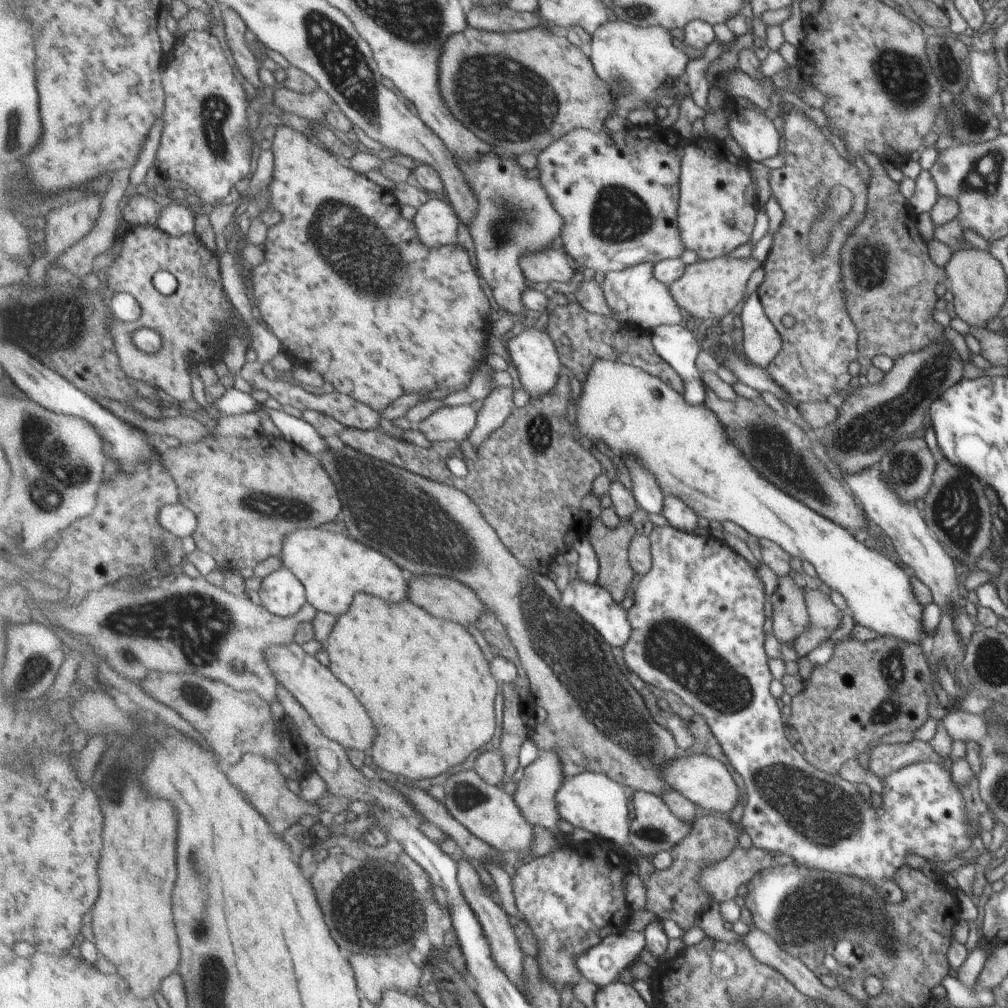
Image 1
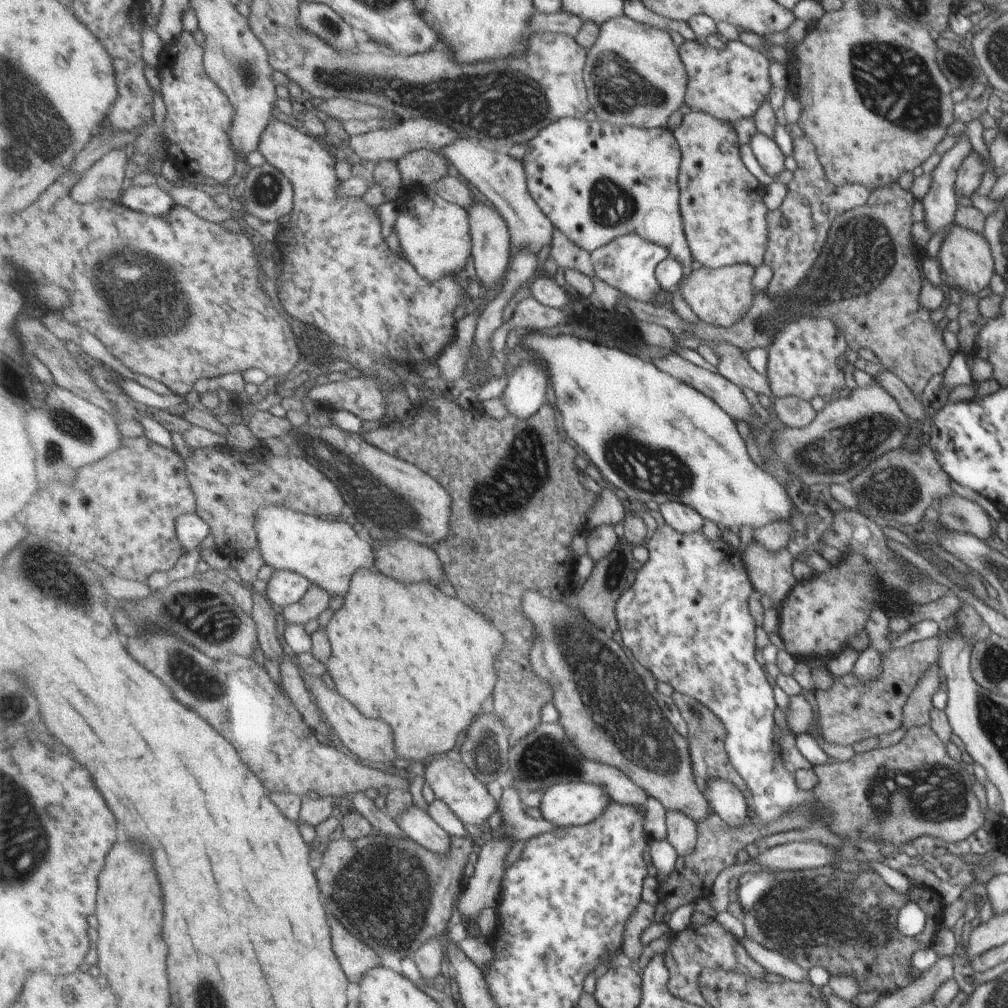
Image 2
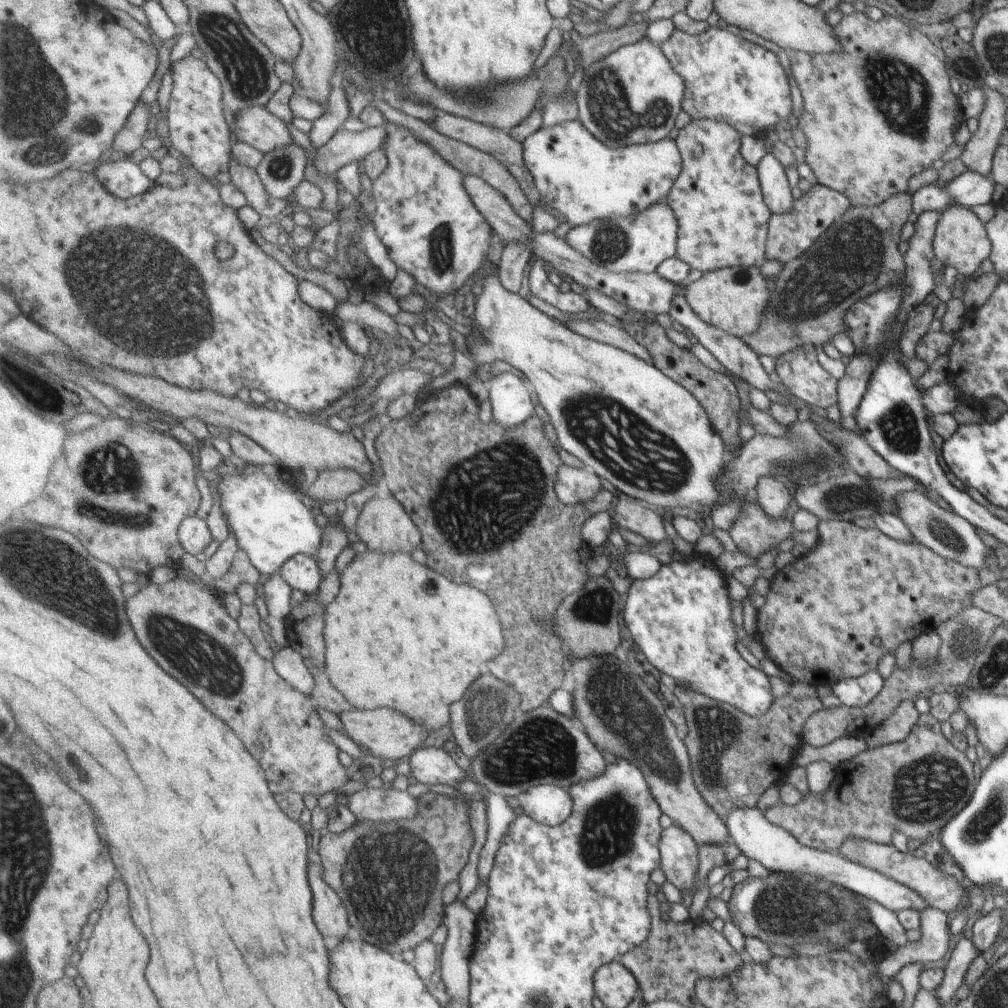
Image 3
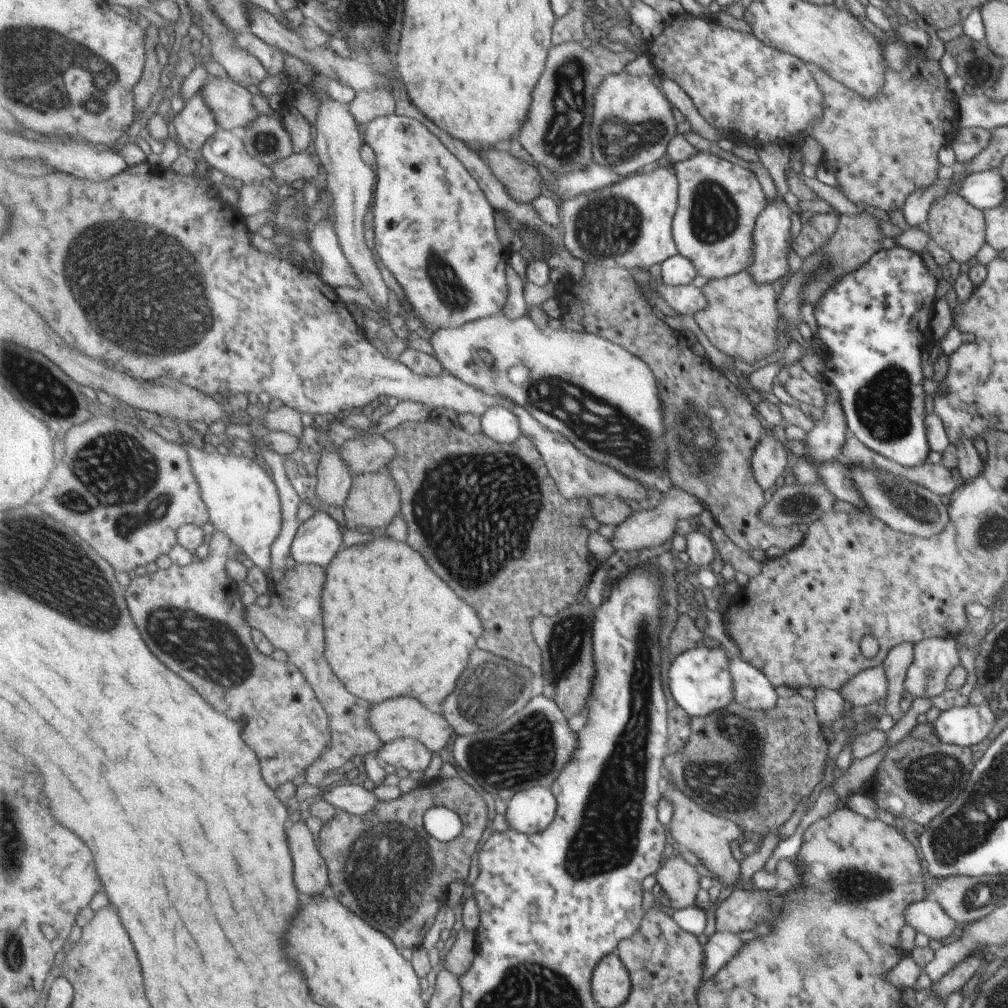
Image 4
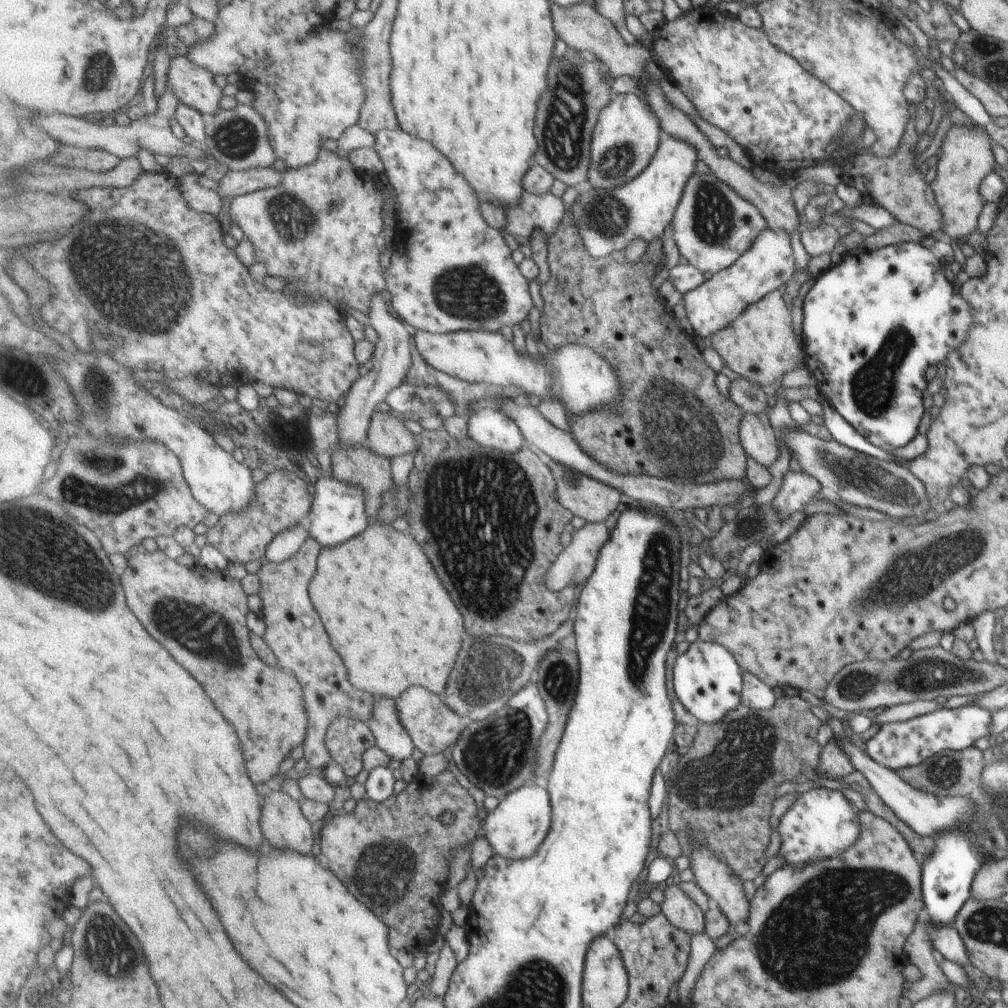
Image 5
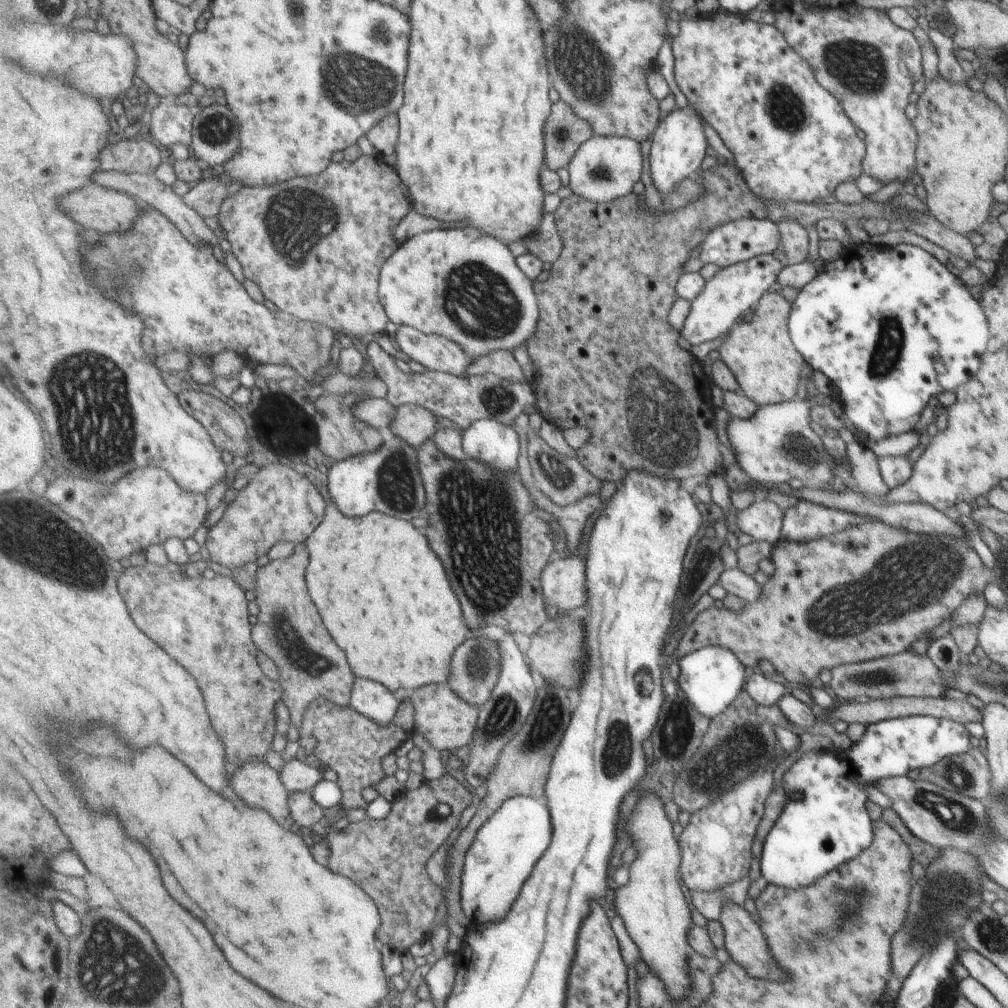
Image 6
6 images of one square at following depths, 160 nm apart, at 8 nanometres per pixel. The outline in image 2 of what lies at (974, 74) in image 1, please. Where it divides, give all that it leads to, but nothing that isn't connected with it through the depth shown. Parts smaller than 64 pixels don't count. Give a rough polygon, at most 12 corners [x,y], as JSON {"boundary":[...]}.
{"boundary":[[965,130],[942,154],[920,198],[932,235],[953,224],[956,170],[972,150]]}

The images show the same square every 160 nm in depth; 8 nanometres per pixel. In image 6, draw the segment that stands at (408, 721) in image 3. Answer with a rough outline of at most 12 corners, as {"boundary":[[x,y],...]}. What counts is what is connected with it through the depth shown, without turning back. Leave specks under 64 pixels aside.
{"boundary":[[447,684],[410,699],[416,732],[441,750],[469,749],[481,707]]}

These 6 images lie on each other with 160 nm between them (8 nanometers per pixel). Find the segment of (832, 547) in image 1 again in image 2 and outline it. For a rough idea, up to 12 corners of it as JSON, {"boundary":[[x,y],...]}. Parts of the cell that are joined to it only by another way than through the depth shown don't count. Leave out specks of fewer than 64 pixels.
{"boundary":[[525,329],[564,435],[629,498],[789,523],[730,415],[619,348]]}

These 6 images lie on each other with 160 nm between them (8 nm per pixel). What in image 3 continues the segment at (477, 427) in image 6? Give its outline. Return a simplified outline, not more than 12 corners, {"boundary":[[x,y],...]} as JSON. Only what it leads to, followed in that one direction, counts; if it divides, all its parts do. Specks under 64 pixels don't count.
{"boundary":[[524,376],[487,384],[493,422],[518,427],[534,415]]}

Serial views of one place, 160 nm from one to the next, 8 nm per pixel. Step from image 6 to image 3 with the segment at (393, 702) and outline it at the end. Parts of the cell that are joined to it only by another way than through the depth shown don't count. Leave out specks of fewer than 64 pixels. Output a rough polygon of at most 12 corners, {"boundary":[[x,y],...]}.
{"boundary":[[441,747],[410,754],[415,780],[454,788],[469,770],[461,770]]}

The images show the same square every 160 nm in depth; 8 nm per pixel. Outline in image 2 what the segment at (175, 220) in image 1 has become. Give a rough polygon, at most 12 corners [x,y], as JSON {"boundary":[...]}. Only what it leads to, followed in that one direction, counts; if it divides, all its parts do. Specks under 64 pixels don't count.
{"boundary":[[161,182],[131,184],[120,202],[153,216],[176,205]]}

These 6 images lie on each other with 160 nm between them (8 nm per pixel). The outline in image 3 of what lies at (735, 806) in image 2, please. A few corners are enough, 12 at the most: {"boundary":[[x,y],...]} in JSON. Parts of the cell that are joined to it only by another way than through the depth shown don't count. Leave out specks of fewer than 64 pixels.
{"boundary":[[755,807],[725,825],[769,872],[808,874],[895,914],[929,907],[877,871],[799,844]]}

